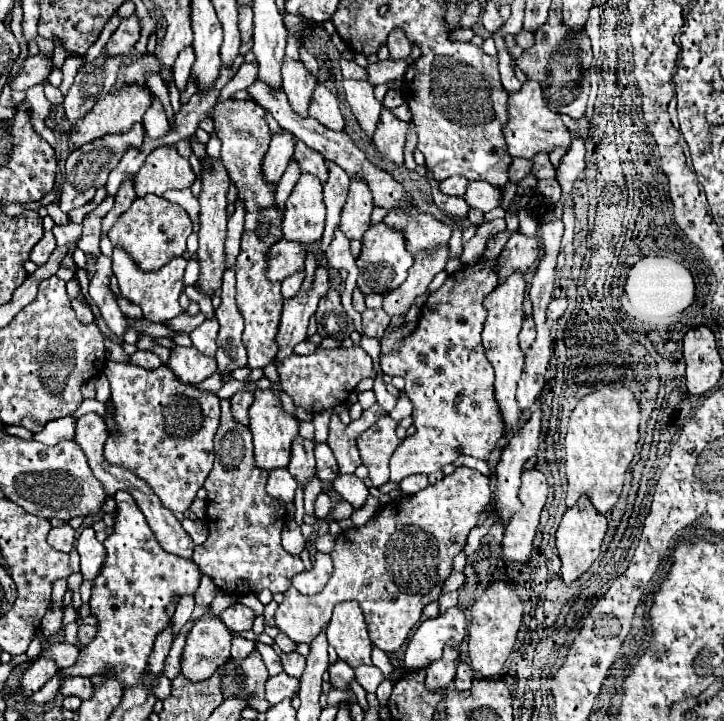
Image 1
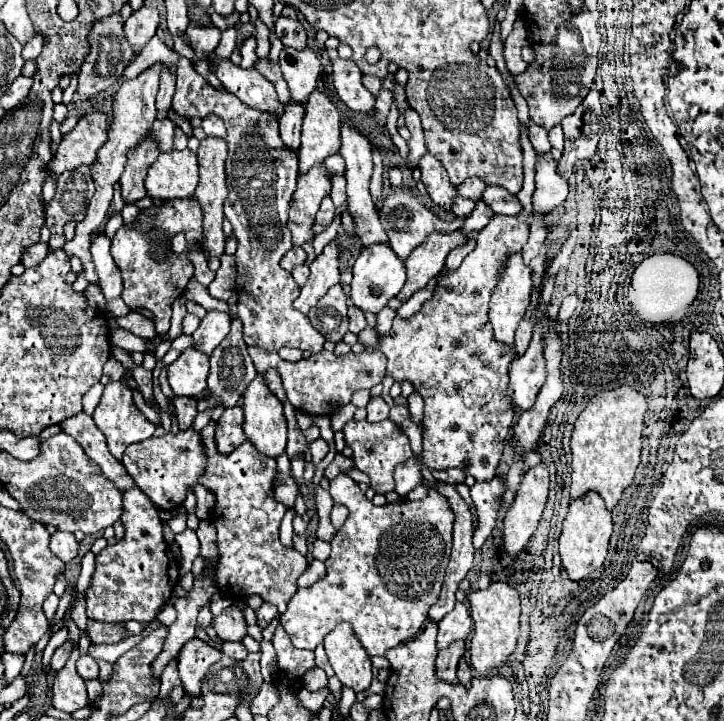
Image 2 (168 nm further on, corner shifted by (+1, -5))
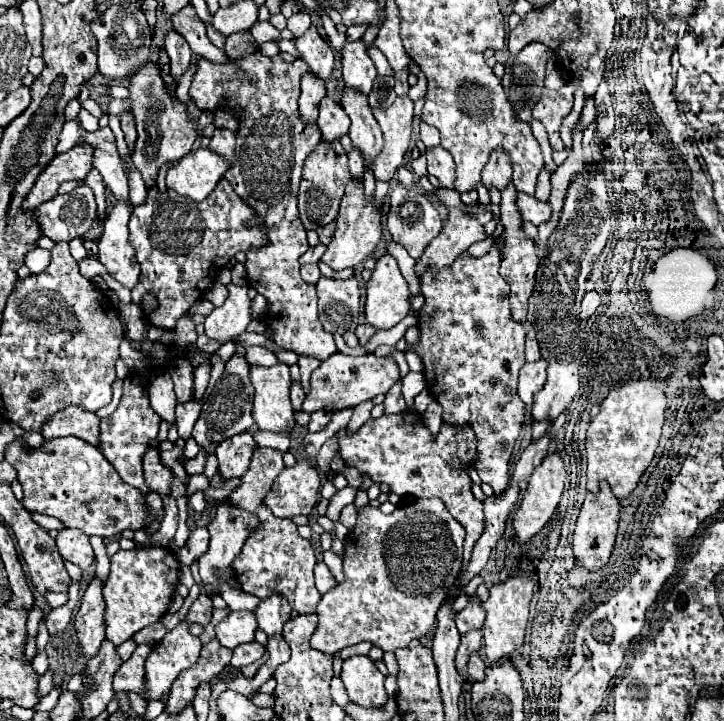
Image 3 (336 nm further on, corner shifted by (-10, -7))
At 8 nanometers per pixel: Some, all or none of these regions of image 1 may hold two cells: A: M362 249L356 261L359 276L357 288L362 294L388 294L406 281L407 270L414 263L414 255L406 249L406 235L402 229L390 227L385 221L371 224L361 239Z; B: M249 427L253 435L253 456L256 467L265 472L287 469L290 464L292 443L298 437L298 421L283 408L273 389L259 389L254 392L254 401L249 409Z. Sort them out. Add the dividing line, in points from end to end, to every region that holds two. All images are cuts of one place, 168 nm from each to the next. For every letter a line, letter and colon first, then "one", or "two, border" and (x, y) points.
A: one
B: one

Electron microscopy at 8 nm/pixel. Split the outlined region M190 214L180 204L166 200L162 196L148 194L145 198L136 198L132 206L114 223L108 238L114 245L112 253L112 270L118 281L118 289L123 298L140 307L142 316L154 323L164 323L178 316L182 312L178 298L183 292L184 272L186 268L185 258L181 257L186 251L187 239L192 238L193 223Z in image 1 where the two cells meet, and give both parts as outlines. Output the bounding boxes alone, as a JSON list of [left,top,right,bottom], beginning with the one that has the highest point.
[[108,194,194,272],[111,247,187,323]]

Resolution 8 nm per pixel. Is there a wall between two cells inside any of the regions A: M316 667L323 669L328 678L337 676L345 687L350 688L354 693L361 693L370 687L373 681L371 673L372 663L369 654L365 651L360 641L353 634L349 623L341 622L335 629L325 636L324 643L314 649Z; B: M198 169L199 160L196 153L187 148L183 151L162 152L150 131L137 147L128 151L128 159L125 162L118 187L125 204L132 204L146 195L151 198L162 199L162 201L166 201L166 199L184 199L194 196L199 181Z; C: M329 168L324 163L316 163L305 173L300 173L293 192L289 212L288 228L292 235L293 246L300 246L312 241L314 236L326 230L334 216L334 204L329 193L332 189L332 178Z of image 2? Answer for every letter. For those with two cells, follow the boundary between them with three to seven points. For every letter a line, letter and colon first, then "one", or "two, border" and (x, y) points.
A: two, border (322, 644), (328, 660), (334, 675)
B: two, border (161, 151), (156, 161), (147, 170), (143, 181), (147, 194)
C: two, border (328, 196), (320, 202), (315, 213), (312, 225), (314, 235)

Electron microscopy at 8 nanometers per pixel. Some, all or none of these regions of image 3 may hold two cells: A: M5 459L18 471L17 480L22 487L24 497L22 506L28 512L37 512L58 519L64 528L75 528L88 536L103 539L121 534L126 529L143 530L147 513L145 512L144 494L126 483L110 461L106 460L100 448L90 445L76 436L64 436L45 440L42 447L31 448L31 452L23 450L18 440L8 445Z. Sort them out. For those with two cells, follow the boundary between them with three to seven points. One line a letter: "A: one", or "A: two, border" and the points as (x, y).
A: one

